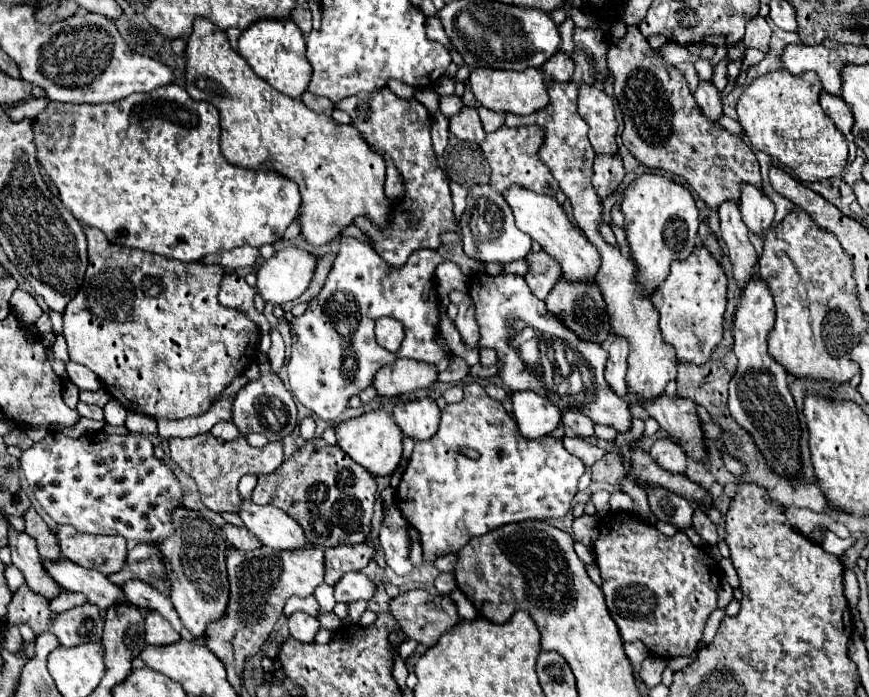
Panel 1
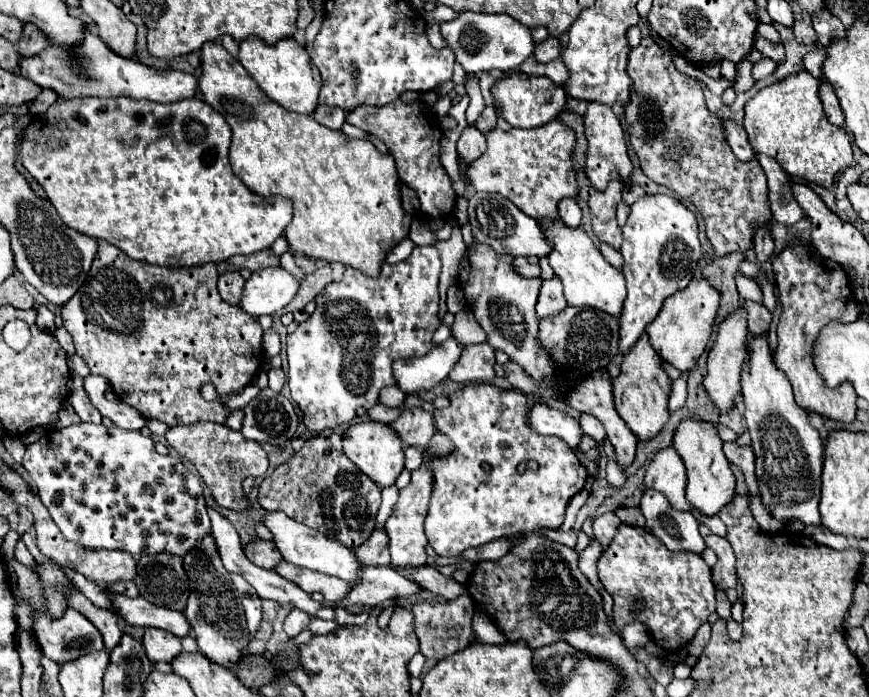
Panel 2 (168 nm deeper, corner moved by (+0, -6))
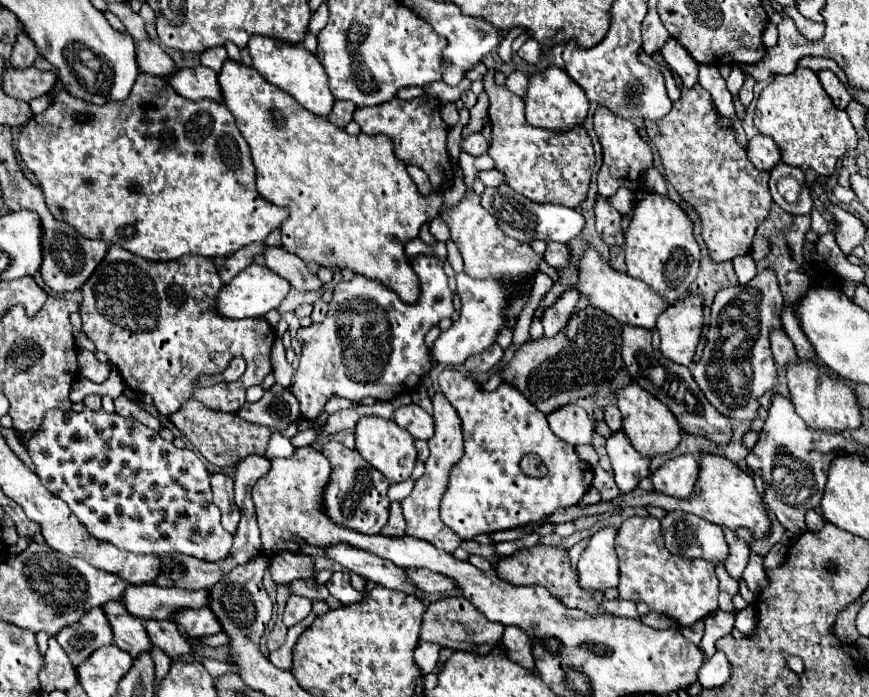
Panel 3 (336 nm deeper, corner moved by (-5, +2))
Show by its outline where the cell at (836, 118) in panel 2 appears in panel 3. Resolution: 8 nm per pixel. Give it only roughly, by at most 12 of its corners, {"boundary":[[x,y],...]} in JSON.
{"boundary":[[818,71],[834,105],[846,109],[852,95],[832,71]]}

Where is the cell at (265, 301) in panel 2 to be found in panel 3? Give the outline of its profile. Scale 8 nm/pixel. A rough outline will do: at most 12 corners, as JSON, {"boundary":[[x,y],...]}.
{"boundary":[[250,265],[216,297],[228,319],[264,317],[288,295],[288,281]]}

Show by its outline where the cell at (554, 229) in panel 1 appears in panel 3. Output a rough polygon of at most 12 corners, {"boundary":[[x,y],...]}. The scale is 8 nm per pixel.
{"boundary":[[592,247],[578,291],[620,323],[654,329],[672,305]]}

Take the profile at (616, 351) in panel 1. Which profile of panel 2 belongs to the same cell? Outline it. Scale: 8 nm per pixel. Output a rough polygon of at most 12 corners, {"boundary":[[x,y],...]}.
{"boundary":[[675,197],[631,205],[619,251],[625,355],[695,275],[697,217]]}

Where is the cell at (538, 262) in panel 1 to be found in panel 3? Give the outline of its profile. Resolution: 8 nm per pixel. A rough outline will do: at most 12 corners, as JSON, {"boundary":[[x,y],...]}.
{"boundary":[[568,289],[542,321],[544,337],[566,329],[578,297]]}

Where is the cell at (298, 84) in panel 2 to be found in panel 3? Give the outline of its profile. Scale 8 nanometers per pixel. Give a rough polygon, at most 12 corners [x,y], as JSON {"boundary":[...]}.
{"boundary":[[254,35],[252,67],[310,113],[336,99],[324,67],[302,45]]}

